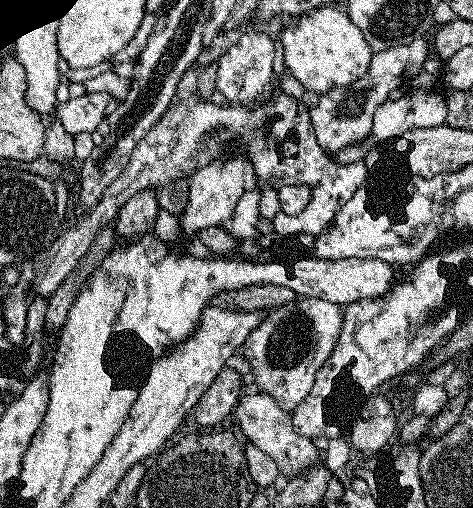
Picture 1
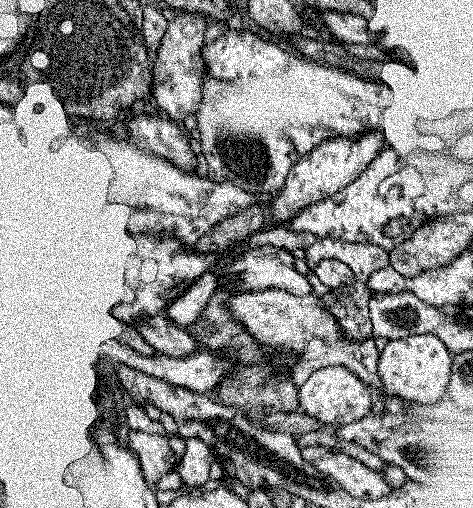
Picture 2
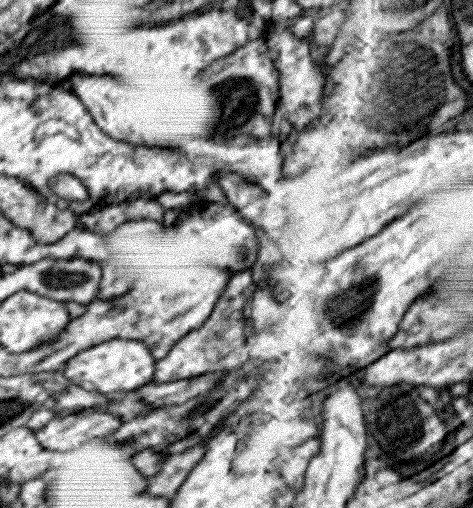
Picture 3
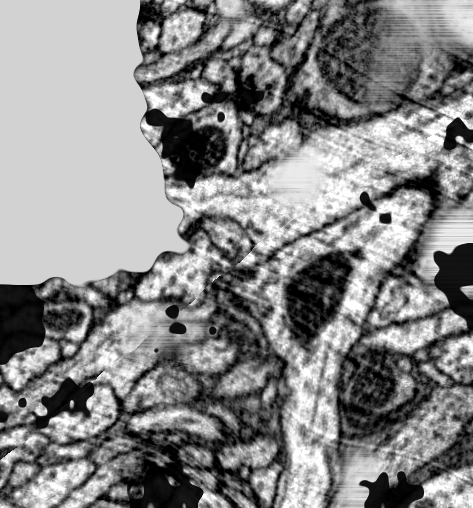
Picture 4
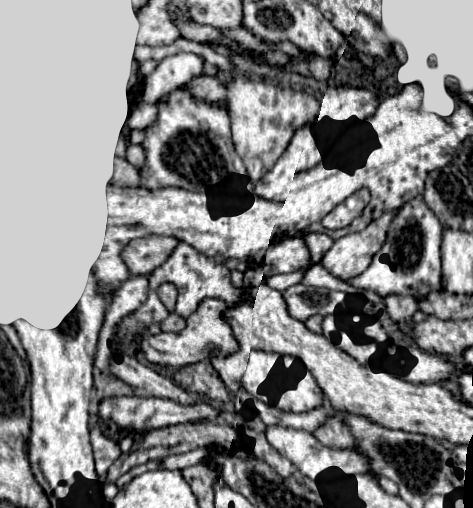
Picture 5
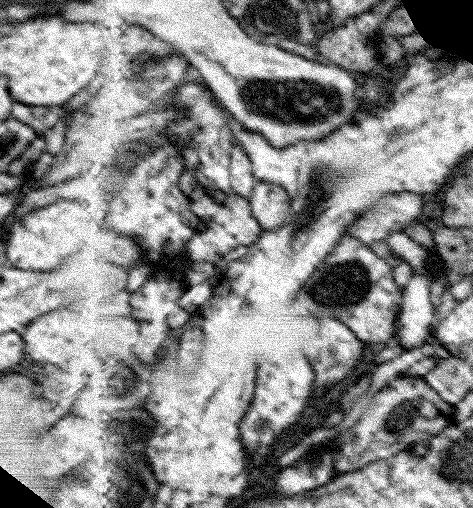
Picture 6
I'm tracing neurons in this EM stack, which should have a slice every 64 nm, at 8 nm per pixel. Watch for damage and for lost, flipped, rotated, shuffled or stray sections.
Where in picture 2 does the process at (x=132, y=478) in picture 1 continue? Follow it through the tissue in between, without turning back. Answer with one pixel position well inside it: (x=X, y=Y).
(x=7, y=91)

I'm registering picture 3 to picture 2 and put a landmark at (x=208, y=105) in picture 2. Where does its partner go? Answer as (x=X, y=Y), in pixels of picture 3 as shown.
(x=265, y=66)

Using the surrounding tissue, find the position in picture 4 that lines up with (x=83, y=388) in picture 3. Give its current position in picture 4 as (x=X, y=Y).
(x=60, y=441)

